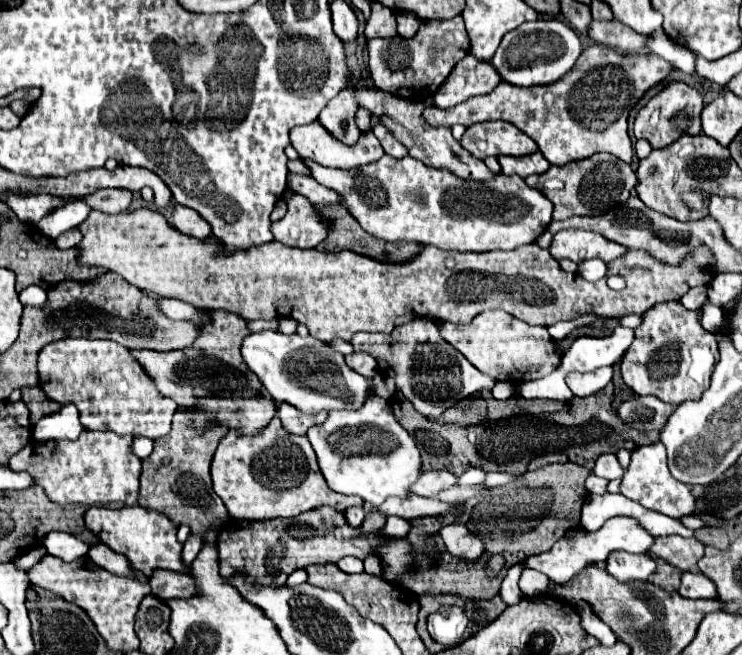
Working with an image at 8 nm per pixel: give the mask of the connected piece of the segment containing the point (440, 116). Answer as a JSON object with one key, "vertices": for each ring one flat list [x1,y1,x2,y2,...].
{"vertices":[[592,45,582,51,576,67,548,87,530,87,520,89,510,83,500,83,492,93,468,99,454,109,430,107,422,111,422,117,432,127,452,127,456,123,470,127,482,121,508,121,532,137,542,151,542,155,552,165,566,165,570,161,586,159,598,151,610,153,624,163,630,163,634,157,632,143,628,137,626,117,638,99,654,85,668,79,676,67,658,57,656,53,634,55,630,53,630,67,626,57,616,55,614,49]]}

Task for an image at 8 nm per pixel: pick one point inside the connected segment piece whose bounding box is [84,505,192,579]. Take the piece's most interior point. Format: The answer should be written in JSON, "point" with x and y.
{"point":[148,538]}

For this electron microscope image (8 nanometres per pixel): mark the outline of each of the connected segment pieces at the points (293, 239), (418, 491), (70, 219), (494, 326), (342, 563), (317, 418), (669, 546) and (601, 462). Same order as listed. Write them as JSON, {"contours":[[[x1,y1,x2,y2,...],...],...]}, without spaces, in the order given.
{"contours":[[[294,193,288,201,286,215,280,221,272,223,272,235,276,241,288,247,314,249,328,237,328,225,330,221,316,211,314,203]],[[428,471,428,473,422,473,420,479,416,479,416,483,410,487,410,493,420,497,436,497,438,491,452,487,456,479,458,477,448,471]],[[82,201,68,203,64,207,60,207,60,209,54,209,46,217,42,217,38,221,38,229,46,237,54,239,54,235,60,235,60,233,64,233,64,231,68,231,72,227,78,227,88,217,90,211,92,211,92,207,86,205,86,203,82,203]],[[482,311,468,325,442,323,440,335,476,369,498,381,522,383,540,379,560,365,560,355,554,351,554,339,548,335,546,327,526,327,520,319,514,319,504,311]],[[344,557,336,563,344,573,362,573,362,561,356,559,356,557]],[[282,403,282,407,278,409,280,421,284,425,284,429,292,435,306,435,306,431,314,425,322,425,326,419,326,413,320,415,300,415,300,411,296,411,296,407,292,407,290,403]],[[678,535,664,539,656,537,656,543,648,553,660,555,662,561,678,567,680,571,696,571,696,563,704,555,704,545,696,537,692,539,684,539]],[[608,453,608,455,600,455,600,459,596,461,594,475,610,481,610,479,620,479,620,477,624,475,624,469,622,469,622,465,618,463,616,455]]]}

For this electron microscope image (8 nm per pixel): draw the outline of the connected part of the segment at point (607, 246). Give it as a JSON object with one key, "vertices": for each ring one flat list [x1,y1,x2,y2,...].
{"vertices":[[566,229,558,231,550,245,550,255,554,259,572,259,574,263,580,263,584,259,602,259,610,263,612,259,626,253,626,247,614,241,608,241,600,233,582,231,582,229]]}

